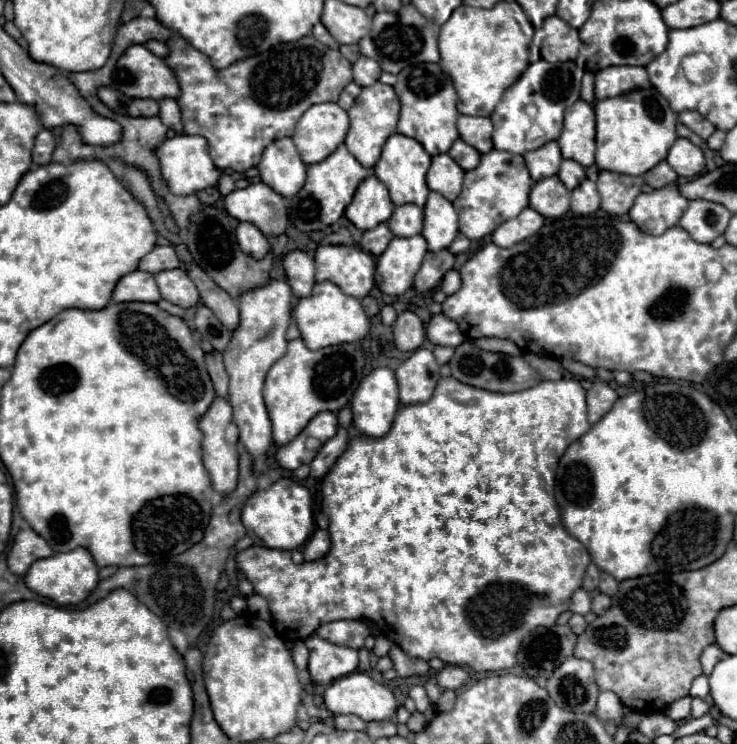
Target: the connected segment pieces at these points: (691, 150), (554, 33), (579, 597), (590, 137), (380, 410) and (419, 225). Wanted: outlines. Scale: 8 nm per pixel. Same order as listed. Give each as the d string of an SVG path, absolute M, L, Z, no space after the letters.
M681 137L669 149L667 163L675 169L675 173L679 177L685 177L685 179L701 175L705 171L705 157L703 157L701 147L693 145L689 139L681 139Z
M553 15L545 19L543 31L547 33L541 45L543 59L547 59L549 63L557 63L567 59L573 61L578 56L581 40L577 29L573 29L563 19Z
M579 589L575 591L575 595L571 597L571 607L569 607L571 613L579 613L579 615L585 615L591 611L591 595L585 591L585 589Z
M579 99L567 109L563 133L557 139L557 143L561 147L563 159L573 159L573 161L581 163L583 167L589 167L595 163L595 113L593 113L593 107L589 103Z
M377 367L359 383L353 395L353 425L365 437L383 437L391 429L397 409L399 393L395 373L387 367Z
M415 205L395 207L391 219L387 221L393 235L397 237L413 237L423 231L423 209Z

